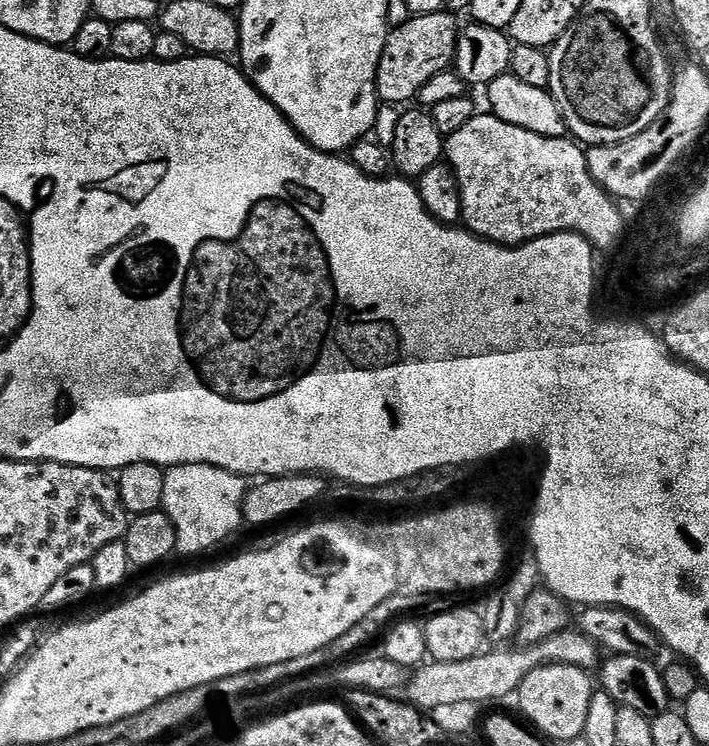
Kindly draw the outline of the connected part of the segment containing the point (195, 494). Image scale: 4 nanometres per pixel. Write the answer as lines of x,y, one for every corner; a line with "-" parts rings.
175,464
164,474
164,507
177,532
176,552
196,556
242,528
246,480
209,464

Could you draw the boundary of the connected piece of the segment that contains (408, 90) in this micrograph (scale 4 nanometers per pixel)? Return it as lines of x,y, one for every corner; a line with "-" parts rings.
448,10
431,12
425,16
409,15
404,24
397,24
391,29
386,38
386,46
381,52
380,61
377,64
375,88
376,95
381,101
388,104
404,104
415,101
419,92
434,74
447,72
453,67
452,58
456,53
456,41
458,39
458,23

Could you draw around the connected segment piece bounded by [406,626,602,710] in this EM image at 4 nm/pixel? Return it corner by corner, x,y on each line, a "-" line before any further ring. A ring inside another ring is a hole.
567,627
550,638
542,638
537,644
516,646
513,652
481,651
479,656
466,658
462,662
425,662
411,673
408,680
407,703
421,710
431,710
438,706
453,705
458,702
483,706
487,700
504,700
511,697
520,687
522,678
536,670
538,666
561,664
578,666
578,670
595,673
602,663
602,652
598,645
579,630

